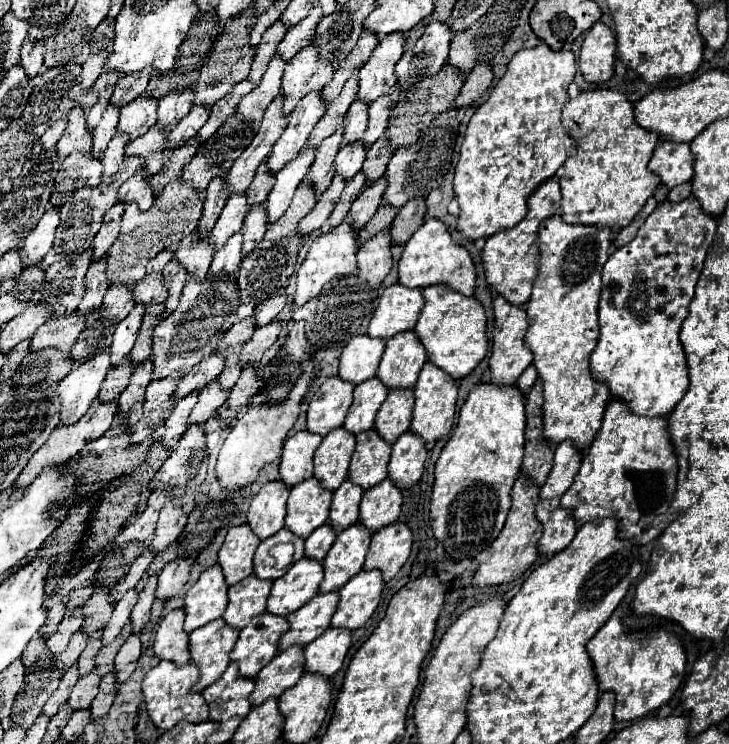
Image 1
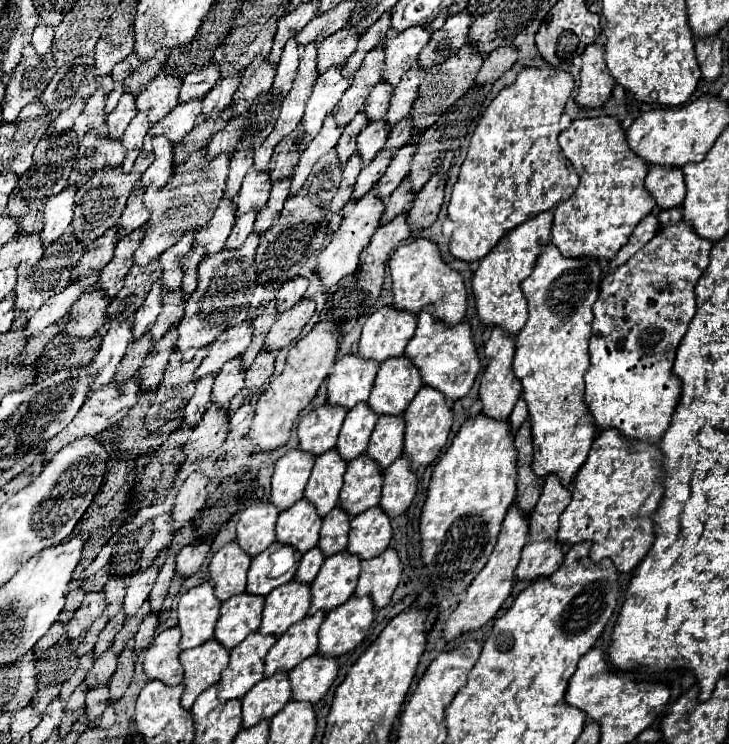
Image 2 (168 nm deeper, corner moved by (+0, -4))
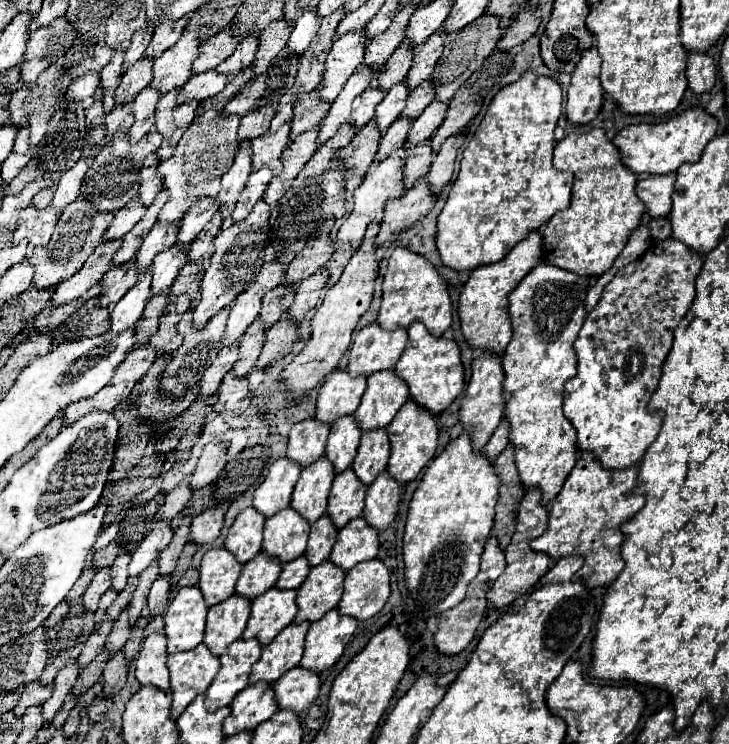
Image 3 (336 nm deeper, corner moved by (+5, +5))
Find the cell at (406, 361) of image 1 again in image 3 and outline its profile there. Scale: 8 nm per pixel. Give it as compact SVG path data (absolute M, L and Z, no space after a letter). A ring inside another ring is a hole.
M392 370L384 374L372 374L362 396L362 404L354 412L358 428L364 432L386 428L406 400L408 390L404 390L404 382L400 382Z

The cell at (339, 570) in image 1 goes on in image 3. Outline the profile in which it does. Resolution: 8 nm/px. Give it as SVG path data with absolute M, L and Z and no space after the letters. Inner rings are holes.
M330 560L312 568L304 584L298 588L298 614L294 624L302 624L306 620L316 622L328 610L334 610L342 598L344 576L344 570L334 566Z

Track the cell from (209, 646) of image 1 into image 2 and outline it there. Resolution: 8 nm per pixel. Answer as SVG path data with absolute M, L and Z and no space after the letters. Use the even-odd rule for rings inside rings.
M209 639L203 645L181 651L179 661L185 669L185 693L181 697L181 705L191 709L197 695L221 679L221 671L229 663L229 649L217 639Z

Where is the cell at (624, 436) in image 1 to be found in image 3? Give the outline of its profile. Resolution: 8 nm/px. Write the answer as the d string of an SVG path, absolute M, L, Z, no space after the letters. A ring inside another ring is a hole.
M582 454L552 502L548 530L540 538L532 540L530 548L534 552L548 554L554 560L564 556L582 556L584 566L574 578L584 582L586 588L608 586L624 568L624 560L620 556L624 534L620 532L620 526L644 506L644 496L630 494L634 486L636 466L620 472L604 470L590 454Z

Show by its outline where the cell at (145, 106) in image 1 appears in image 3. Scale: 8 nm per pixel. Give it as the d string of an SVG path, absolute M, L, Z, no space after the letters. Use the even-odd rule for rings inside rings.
M186 30L180 42L176 42L160 58L156 58L152 86L156 86L156 90L162 90L162 94L174 88L182 88L190 80L192 62L200 54L198 46L200 46L198 34Z

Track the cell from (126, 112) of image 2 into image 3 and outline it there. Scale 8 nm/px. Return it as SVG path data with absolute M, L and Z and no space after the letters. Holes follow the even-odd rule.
M146 56L146 58L140 58L134 66L130 66L124 72L124 78L116 90L116 106L134 100L136 94L152 82L152 64L154 64L154 58Z

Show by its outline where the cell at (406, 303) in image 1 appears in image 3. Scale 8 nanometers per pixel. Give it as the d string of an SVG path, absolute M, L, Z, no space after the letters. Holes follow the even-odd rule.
M370 324L356 332L348 356L348 374L370 376L380 370L392 370L406 348L408 336L404 328L386 332L378 324Z

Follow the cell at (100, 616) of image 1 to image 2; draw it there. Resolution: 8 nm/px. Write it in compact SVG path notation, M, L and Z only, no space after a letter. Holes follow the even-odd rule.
M111 577L103 589L103 595L105 597L111 597L111 605L109 605L109 617L111 615L117 615L121 611L121 603L123 603L123 597L125 597L125 585L119 577Z

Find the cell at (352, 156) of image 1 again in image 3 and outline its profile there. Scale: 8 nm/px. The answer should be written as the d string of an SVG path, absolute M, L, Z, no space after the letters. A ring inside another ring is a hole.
M398 82L396 86L390 88L390 92L386 94L386 98L380 102L380 106L376 108L376 116L374 120L378 122L380 132L384 134L388 130L388 126L402 114L404 106L406 106L406 98L408 98L408 86L404 82Z

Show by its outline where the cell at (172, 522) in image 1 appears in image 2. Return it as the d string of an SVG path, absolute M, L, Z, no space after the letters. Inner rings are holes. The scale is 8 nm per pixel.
M191 473L187 481L179 487L171 511L171 521L175 531L185 527L205 505L205 487L207 487L207 477L199 473Z

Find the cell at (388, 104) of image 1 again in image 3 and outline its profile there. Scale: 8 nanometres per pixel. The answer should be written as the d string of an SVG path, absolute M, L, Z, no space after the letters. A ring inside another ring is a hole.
M440 30L436 34L432 34L414 54L414 64L406 76L406 84L408 88L416 88L420 82L428 80L434 72L434 66L438 62L438 58L442 56L444 50L444 42L446 42L446 34Z

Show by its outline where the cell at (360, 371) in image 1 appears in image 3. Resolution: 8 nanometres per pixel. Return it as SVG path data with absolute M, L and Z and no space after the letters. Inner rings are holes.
M334 370L320 388L314 418L322 424L334 424L338 418L354 414L364 390L366 378L352 378L346 370Z

